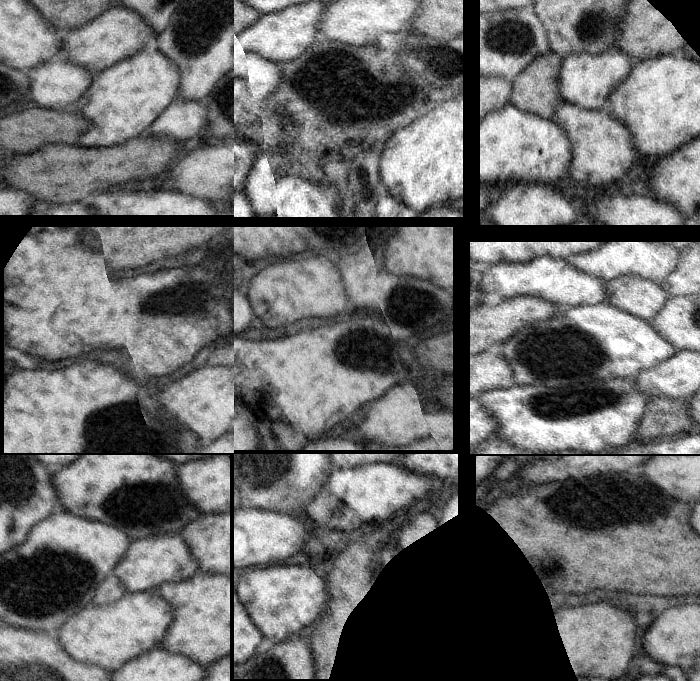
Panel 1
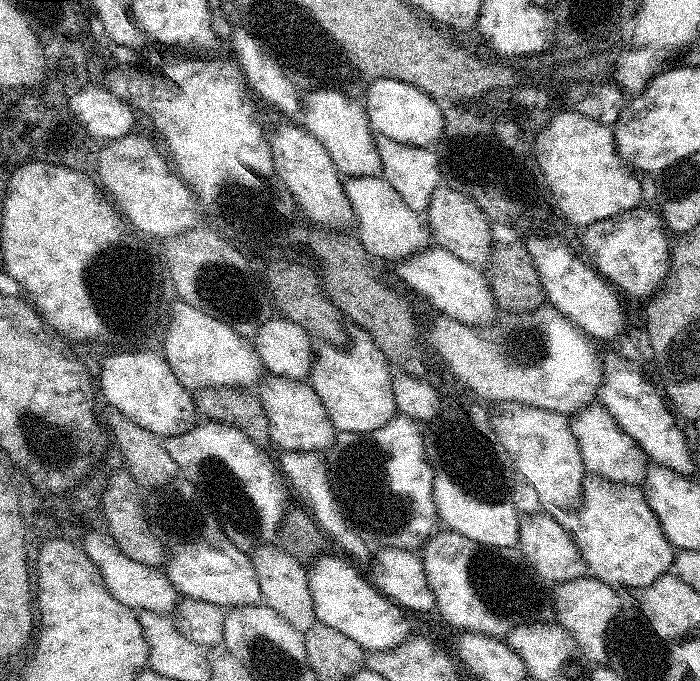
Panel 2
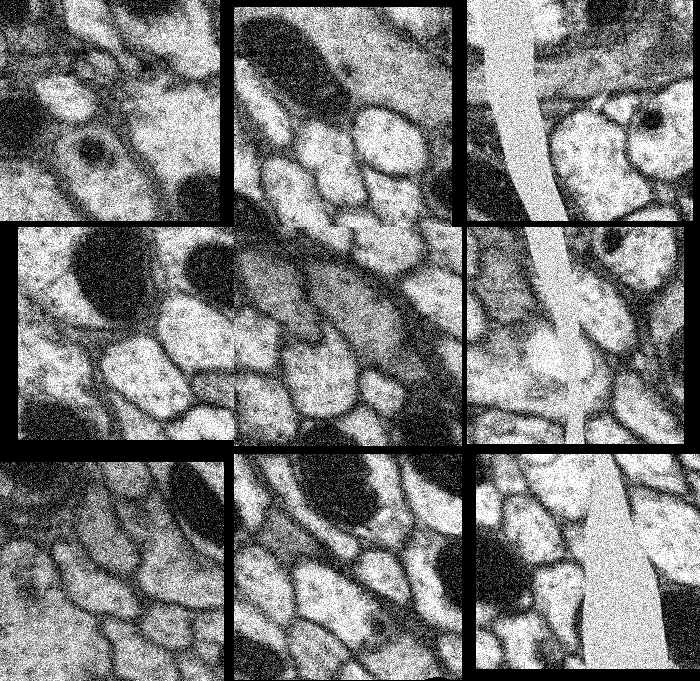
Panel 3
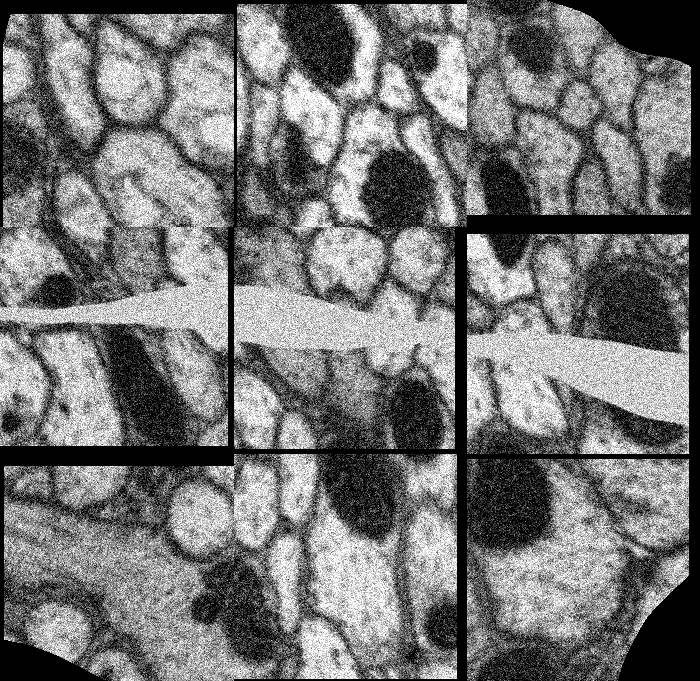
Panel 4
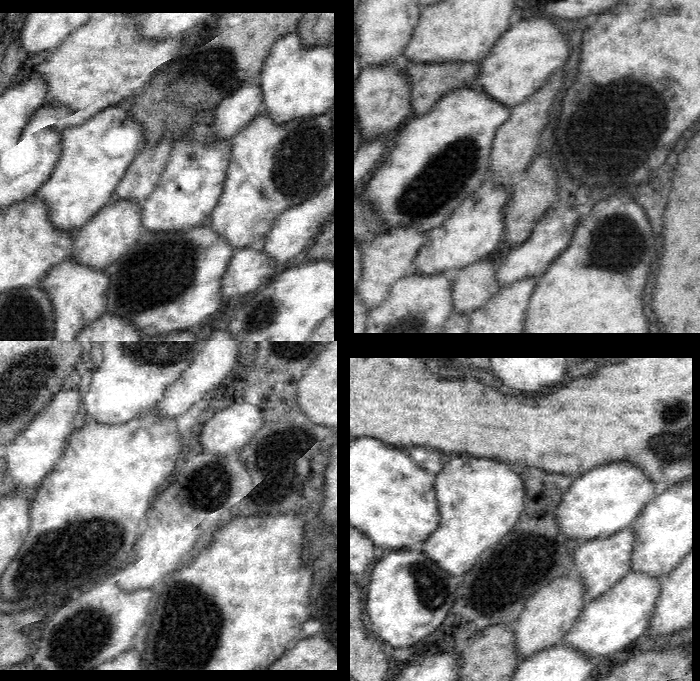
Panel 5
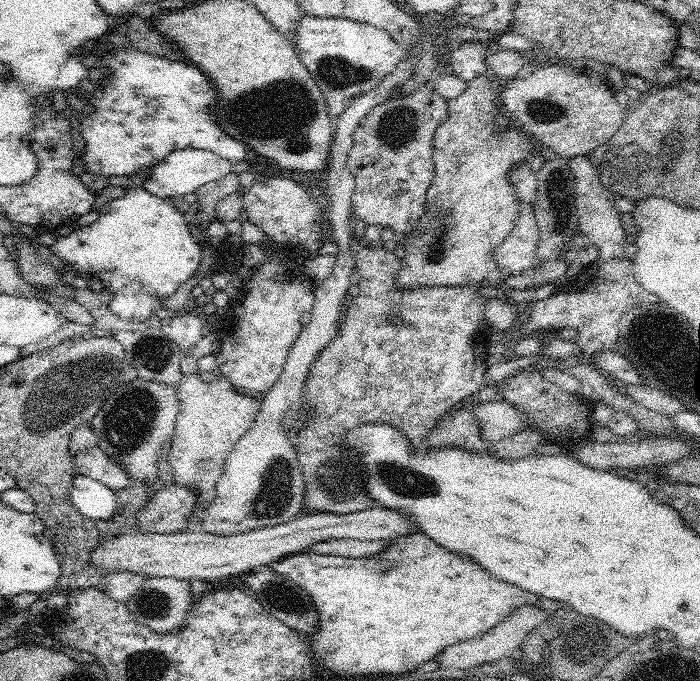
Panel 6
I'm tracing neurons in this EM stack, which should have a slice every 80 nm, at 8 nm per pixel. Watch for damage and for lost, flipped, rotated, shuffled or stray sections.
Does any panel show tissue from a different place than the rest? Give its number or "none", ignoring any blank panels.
6

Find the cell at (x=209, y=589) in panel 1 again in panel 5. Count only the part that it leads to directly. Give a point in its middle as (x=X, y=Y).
(x=14, y=249)

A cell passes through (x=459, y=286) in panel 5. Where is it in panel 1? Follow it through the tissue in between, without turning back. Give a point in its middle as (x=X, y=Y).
(x=637, y=296)

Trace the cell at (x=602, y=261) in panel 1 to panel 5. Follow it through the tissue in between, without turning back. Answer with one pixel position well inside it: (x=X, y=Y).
(x=497, y=326)

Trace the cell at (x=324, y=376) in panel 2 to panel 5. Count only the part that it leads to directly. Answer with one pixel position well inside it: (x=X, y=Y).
(x=295, y=84)

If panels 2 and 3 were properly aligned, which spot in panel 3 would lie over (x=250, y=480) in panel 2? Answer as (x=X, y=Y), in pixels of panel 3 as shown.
(x=211, y=477)

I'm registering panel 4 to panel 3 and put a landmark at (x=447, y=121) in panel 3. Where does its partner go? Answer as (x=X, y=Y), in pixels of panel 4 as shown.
(x=141, y=536)

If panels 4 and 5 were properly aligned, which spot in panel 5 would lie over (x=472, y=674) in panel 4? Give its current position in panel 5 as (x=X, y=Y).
(x=254, y=454)

